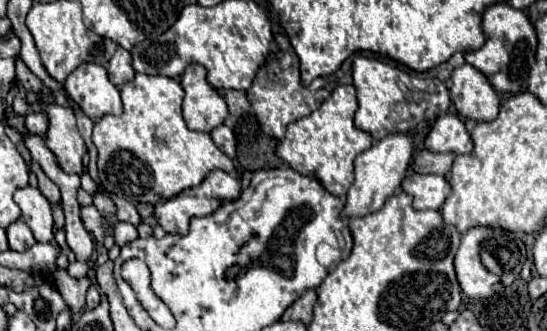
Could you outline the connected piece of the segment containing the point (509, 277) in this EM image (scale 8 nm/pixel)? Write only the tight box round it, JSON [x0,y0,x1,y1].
[454,227,518,299]

